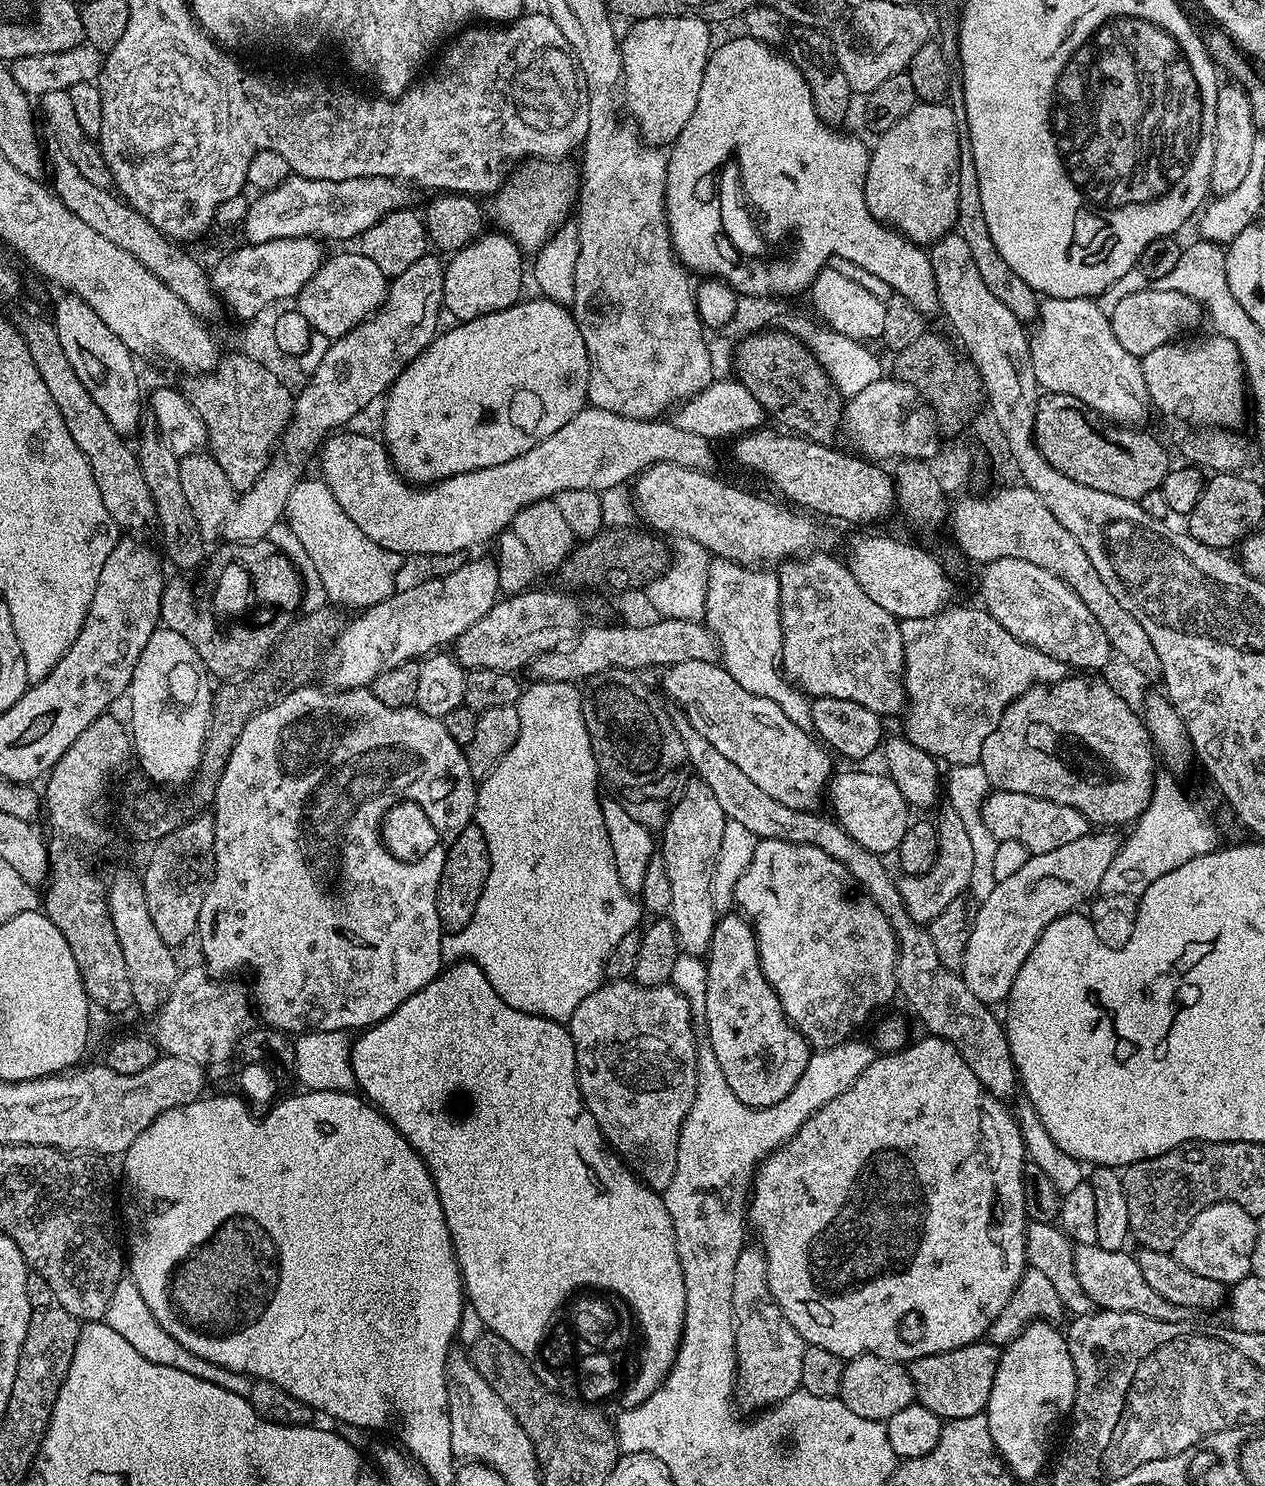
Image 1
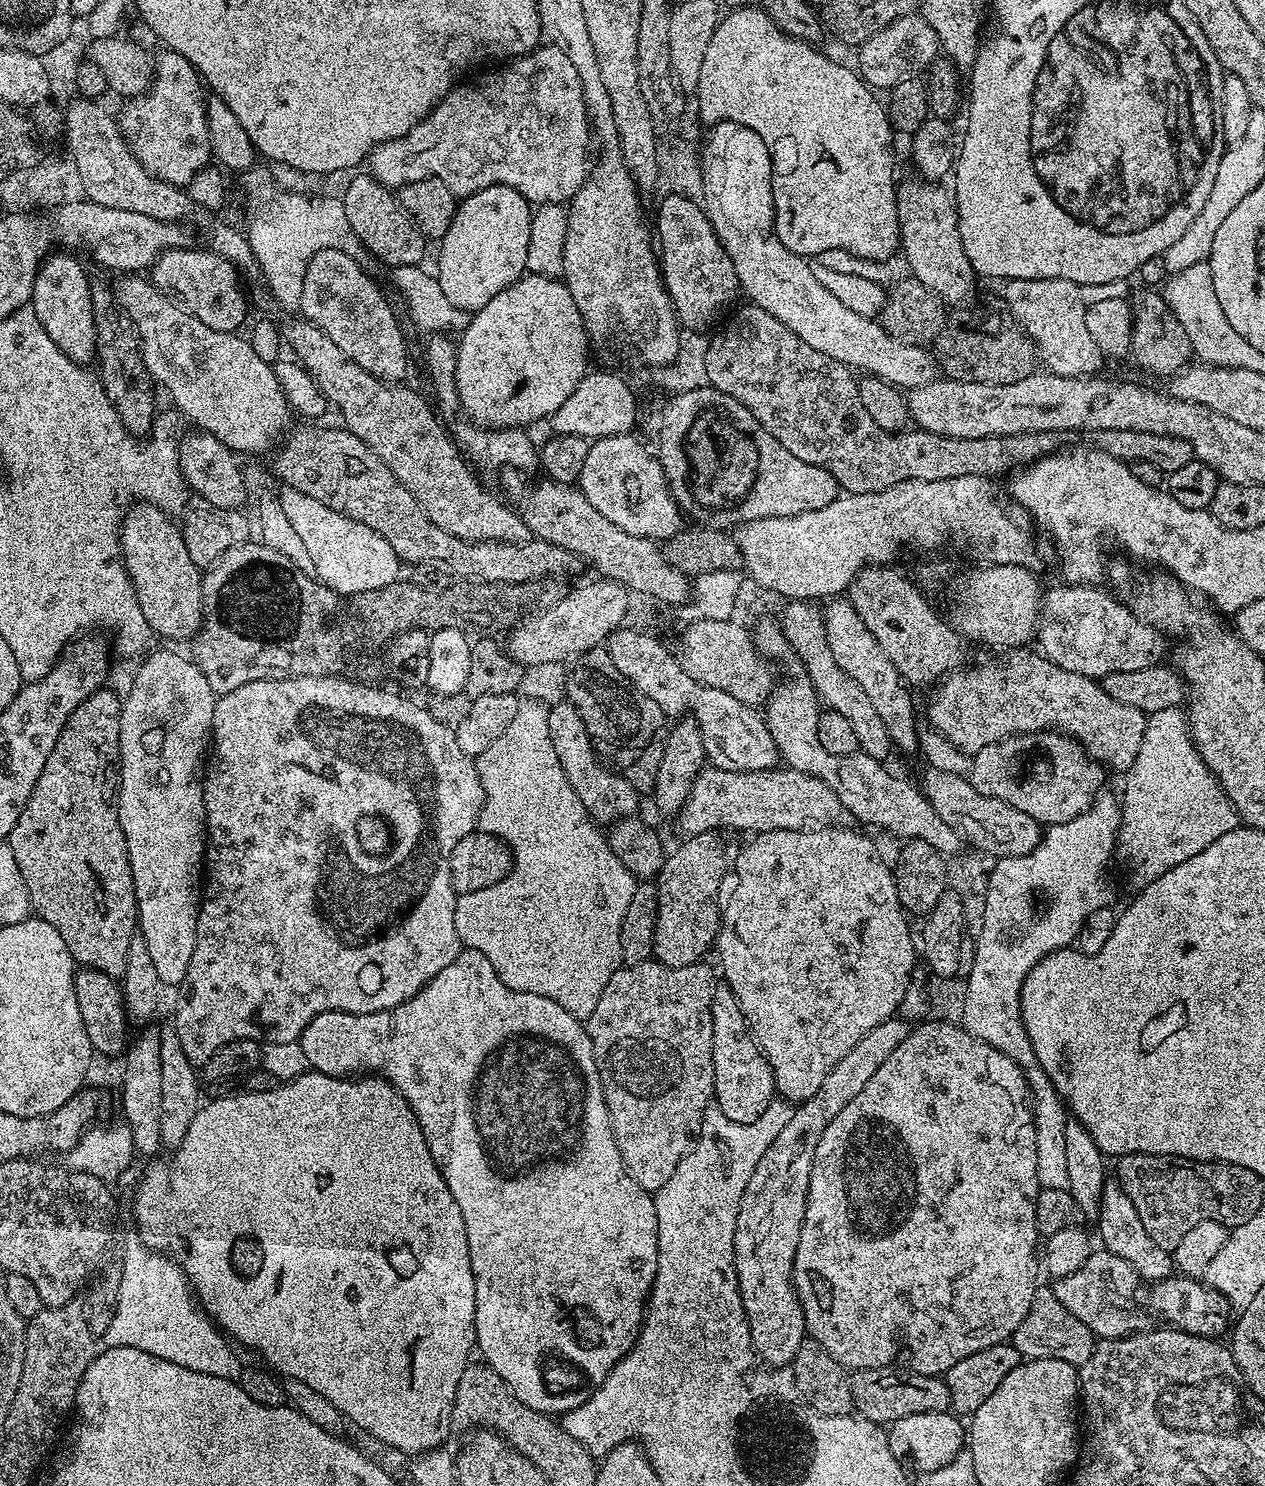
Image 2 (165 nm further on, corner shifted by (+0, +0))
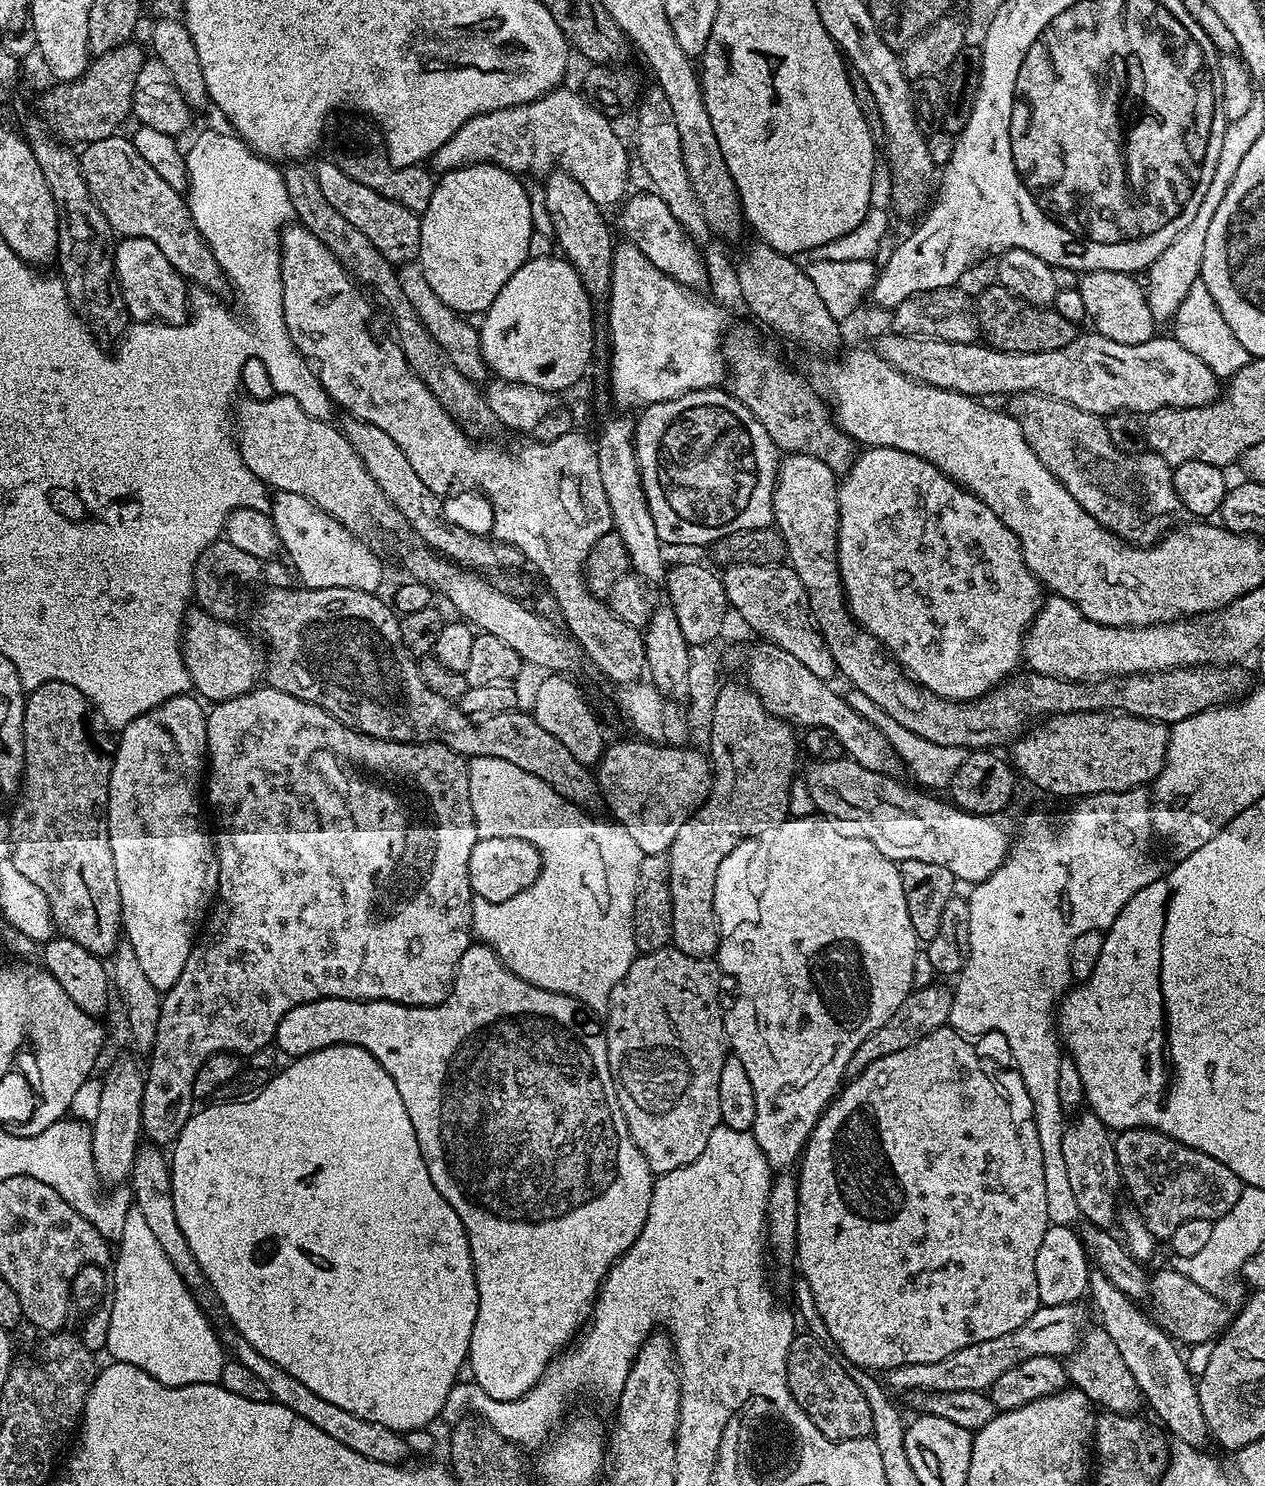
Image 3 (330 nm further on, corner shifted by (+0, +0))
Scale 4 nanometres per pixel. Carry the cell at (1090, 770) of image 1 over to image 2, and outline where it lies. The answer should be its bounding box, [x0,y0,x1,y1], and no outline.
[967,730,1093,826]

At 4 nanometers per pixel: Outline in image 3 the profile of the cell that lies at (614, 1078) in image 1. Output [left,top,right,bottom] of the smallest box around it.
[602,946,726,1174]

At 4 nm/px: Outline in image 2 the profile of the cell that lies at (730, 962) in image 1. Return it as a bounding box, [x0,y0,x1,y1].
[712,986,777,1124]

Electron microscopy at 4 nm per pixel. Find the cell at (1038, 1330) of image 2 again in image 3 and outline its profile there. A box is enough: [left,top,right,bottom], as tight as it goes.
[1066,1326,1142,1416]

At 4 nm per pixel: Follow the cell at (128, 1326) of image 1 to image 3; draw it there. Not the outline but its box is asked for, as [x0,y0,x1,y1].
[106,1206,226,1388]

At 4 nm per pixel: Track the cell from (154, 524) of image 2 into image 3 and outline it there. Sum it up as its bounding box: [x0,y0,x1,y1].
[182,606,261,702]

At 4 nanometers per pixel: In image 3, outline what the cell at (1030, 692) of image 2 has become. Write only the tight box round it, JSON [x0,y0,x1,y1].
[1010,712,1168,798]

